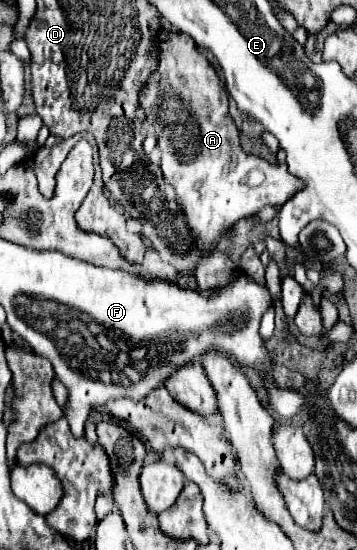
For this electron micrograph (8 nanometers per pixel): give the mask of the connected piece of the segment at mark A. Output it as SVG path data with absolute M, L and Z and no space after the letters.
M165 29L161 39L161 63L157 73L151 75L147 89L143 91L141 109L151 119L159 137L159 149L163 155L161 171L165 181L175 189L175 199L179 211L185 217L187 229L195 237L197 247L203 253L209 253L219 237L239 219L255 215L263 207L275 207L289 201L299 191L299 179L291 175L285 165L273 165L261 157L243 153L239 145L239 129L227 111L227 93L223 83L219 81L209 61L197 51L197 45L191 41L191 37Z

